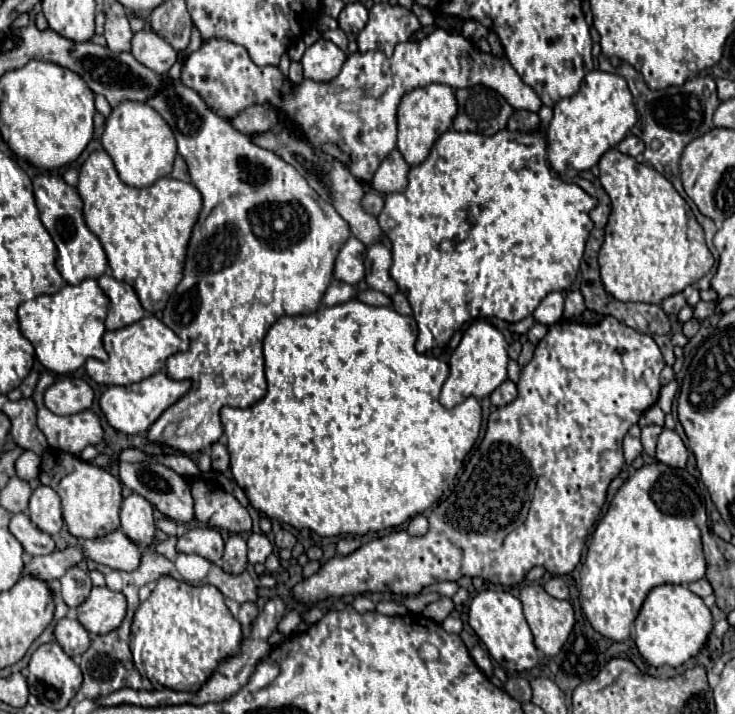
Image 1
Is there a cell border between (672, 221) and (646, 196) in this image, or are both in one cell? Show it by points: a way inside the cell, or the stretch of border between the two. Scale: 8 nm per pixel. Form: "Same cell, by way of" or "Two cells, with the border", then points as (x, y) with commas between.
Same cell, by way of (669, 220), (662, 218)

